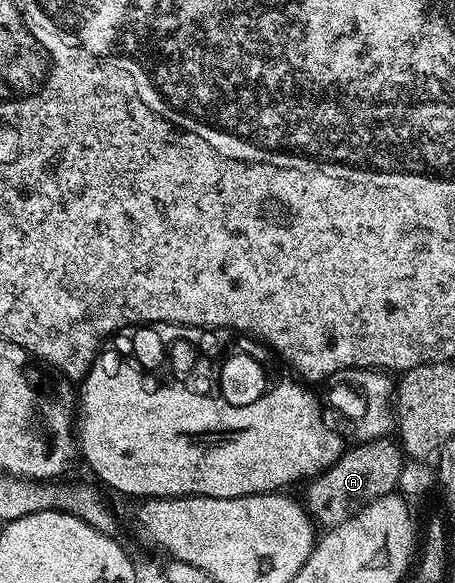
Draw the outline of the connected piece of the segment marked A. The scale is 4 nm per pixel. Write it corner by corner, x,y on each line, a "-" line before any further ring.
386,437
356,442
355,447
348,446
343,456
332,467
314,476
306,484
307,499
305,506
314,522
330,529
353,517
362,507
367,507
375,499
392,494
398,488
403,472
405,452
394,438

